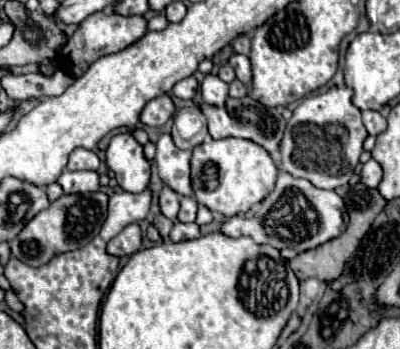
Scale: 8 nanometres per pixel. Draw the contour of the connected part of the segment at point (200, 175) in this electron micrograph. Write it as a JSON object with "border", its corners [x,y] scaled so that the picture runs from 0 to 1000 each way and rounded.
{"border":[[[520,398],[480,433],[480,542],[490,576],[525,605],[545,605],[560,622],[615,610],[630,587],[650,582],[685,536],[695,484],[680,467],[670,433],[620,398]]]}

